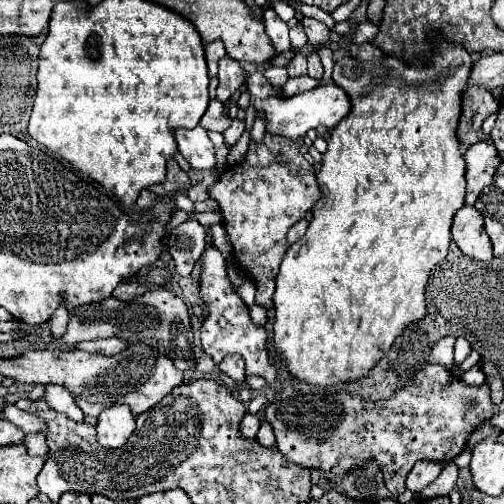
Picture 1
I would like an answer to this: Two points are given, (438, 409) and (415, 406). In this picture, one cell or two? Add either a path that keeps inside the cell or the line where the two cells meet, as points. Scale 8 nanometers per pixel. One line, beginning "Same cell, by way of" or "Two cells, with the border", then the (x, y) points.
Same cell, by way of (426, 405)

